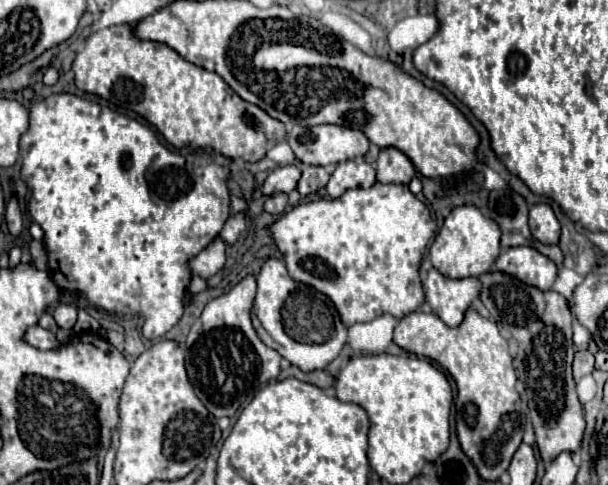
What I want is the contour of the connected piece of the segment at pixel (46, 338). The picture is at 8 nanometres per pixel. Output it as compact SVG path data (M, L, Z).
M33 325L31 329L27 329L27 333L23 335L23 341L27 341L29 345L33 345L37 349L55 349L57 347L55 335L51 331L41 329L39 325Z

